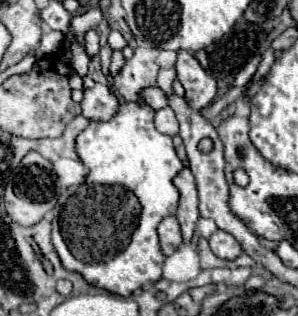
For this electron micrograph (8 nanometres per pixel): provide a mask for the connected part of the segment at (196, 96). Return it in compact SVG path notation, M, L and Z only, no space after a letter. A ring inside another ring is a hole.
M186 50L178 52L176 72L178 72L178 80L182 82L182 86L186 90L188 104L192 104L196 110L208 106L214 100L218 84L200 66L200 62L196 62L196 58L194 58L192 52L186 52Z

